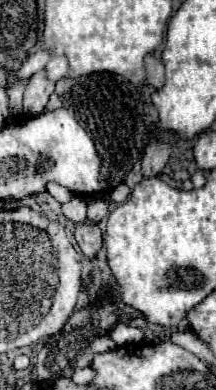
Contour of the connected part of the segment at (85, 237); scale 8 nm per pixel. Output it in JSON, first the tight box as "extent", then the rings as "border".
{"extent":[76,223,102,257],"border":[[[82,223],[76,227],[76,243],[80,245],[82,253],[86,253],[88,257],[94,257],[98,253],[98,249],[102,247],[102,231],[96,223]]]}

